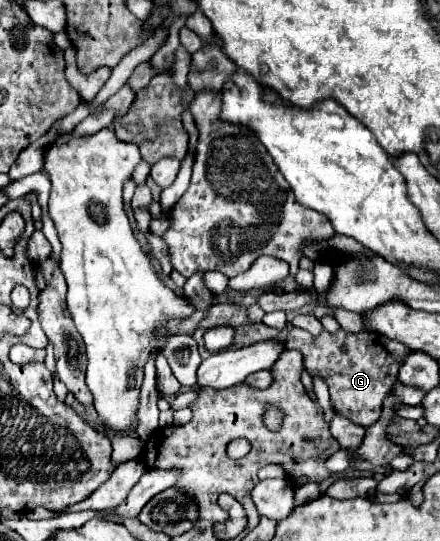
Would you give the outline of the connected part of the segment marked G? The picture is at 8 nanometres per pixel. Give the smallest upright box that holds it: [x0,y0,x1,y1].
[287,328,409,426]

